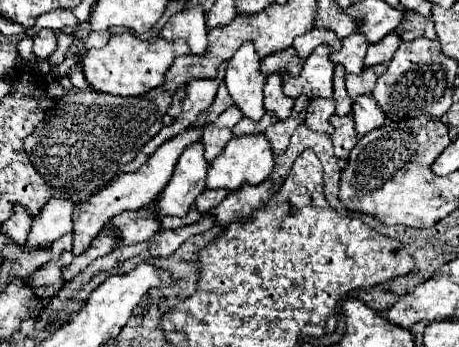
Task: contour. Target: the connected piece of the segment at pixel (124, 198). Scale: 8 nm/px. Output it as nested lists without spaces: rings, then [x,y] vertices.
[[[187,128],[183,134],[177,134],[173,138],[169,138],[165,144],[161,144],[149,158],[147,162],[137,170],[137,172],[127,172],[127,174],[119,174],[117,178],[113,178],[105,188],[101,188],[97,194],[93,194],[91,198],[87,198],[85,202],[81,202],[75,210],[75,226],[73,226],[73,232],[75,232],[75,240],[73,240],[73,254],[81,254],[87,250],[87,246],[91,244],[91,240],[101,232],[101,228],[105,224],[111,222],[111,218],[115,214],[121,214],[125,210],[139,210],[151,202],[157,200],[157,196],[165,190],[165,184],[169,184],[171,176],[173,176],[173,170],[177,166],[177,160],[179,156],[183,154],[183,150],[193,144],[193,142],[199,142],[201,140],[201,134],[203,134],[203,128]]]

